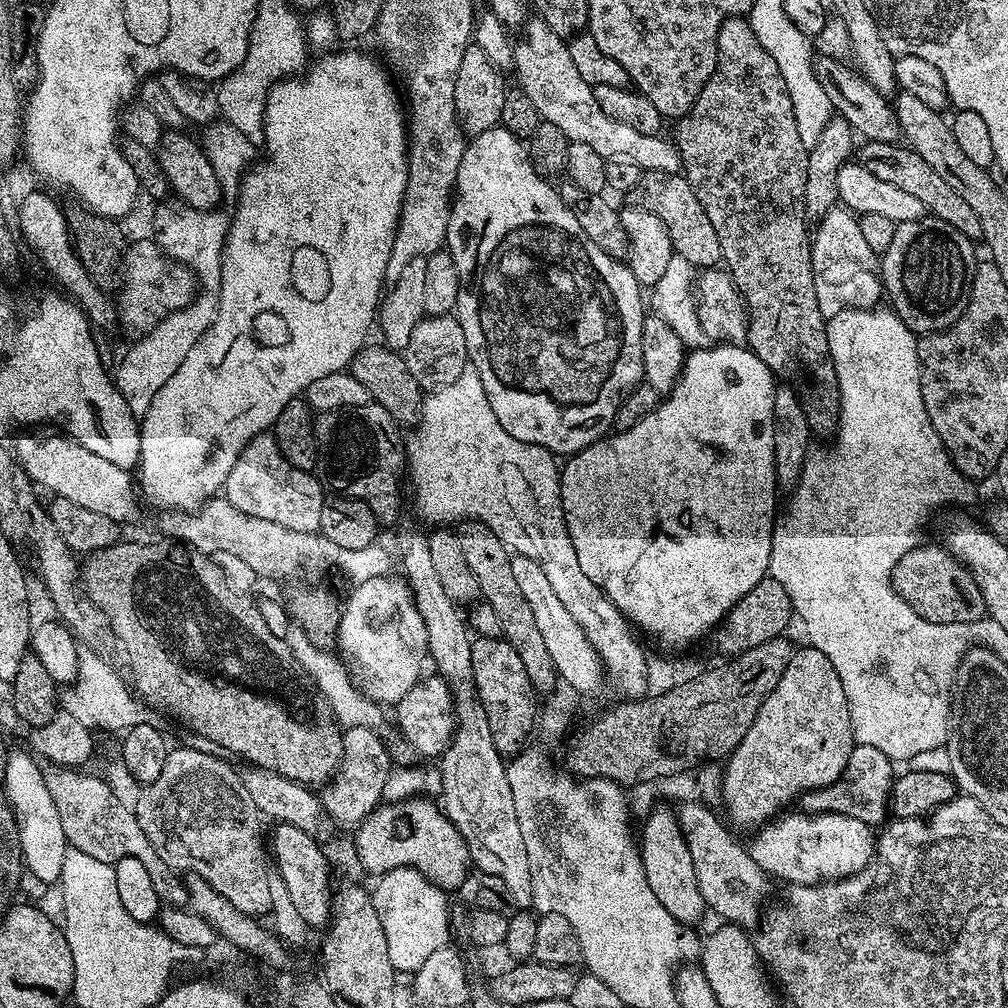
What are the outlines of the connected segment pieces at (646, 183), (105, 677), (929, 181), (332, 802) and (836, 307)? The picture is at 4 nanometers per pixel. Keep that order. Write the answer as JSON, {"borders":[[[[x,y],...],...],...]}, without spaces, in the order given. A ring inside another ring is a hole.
{"borders":[[[[645,171],[638,183],[626,193],[626,200],[631,207],[650,210],[650,214],[658,214],[658,218],[662,218],[675,255],[686,258],[693,269],[715,268],[721,263],[718,234],[714,234],[714,226],[710,226],[710,218],[706,218],[706,210],[702,210],[702,202],[698,202],[698,194],[694,194],[687,176]]],[[[87,648],[77,651],[76,677],[60,698],[63,711],[94,732],[104,730],[121,733],[138,724],[151,722],[151,709],[137,699],[129,685],[126,682],[125,685],[119,674],[103,659],[105,657],[101,653]]],[[[870,140],[861,145],[861,148],[860,145],[858,148],[858,162],[866,170],[870,170],[874,178],[882,178],[882,182],[890,182],[893,186],[907,190],[913,198],[918,198],[918,202],[922,202],[925,213],[954,226],[954,230],[966,234],[968,240],[983,241],[982,222],[978,222],[978,214],[970,210],[970,206],[963,200],[962,194],[958,194],[958,190],[953,190],[939,174],[934,174],[934,170],[930,170],[930,166],[926,166],[926,161],[918,153],[899,143],[887,144]]],[[[362,726],[344,728],[344,757],[340,759],[338,771],[330,782],[323,785],[319,800],[324,813],[337,829],[355,830],[384,800],[383,786],[390,771],[389,745],[380,741],[375,731]]],[[[843,206],[832,207],[825,216],[819,217],[814,235],[810,240],[812,249],[812,277],[814,294],[818,298],[818,310],[825,318],[837,316],[843,308],[874,308],[882,300],[882,281],[878,271],[878,253],[866,246],[862,229],[858,227],[857,213],[849,212]]]]}

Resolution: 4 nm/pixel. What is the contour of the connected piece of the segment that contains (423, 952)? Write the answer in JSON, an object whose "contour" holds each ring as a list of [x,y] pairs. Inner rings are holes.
{"contour":[[[396,867],[383,873],[370,895],[386,935],[387,954],[397,973],[414,974],[435,950],[447,945],[447,893],[432,884],[420,871],[412,867]]]}

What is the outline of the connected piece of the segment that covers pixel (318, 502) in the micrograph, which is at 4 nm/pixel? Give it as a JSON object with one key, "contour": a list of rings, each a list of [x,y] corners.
{"contour":[[[267,432],[256,435],[243,448],[238,462],[234,462],[234,470],[230,470],[226,478],[222,496],[230,502],[230,506],[234,506],[234,510],[242,514],[248,514],[254,518],[266,518],[266,522],[278,522],[278,526],[286,526],[290,530],[319,533],[322,506],[326,499],[326,493],[320,487],[322,487],[321,481],[312,472],[303,472],[290,466],[290,462],[286,462],[282,450],[278,450],[276,437]]]}

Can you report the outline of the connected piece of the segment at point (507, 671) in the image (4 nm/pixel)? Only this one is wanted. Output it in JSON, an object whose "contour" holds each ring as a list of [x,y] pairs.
{"contour":[[[477,635],[472,641],[472,677],[476,683],[476,695],[490,722],[492,741],[501,756],[512,758],[521,751],[520,743],[528,736],[532,723],[538,720],[538,704],[534,699],[532,683],[526,678],[526,670],[514,651],[514,646],[501,637]]]}

